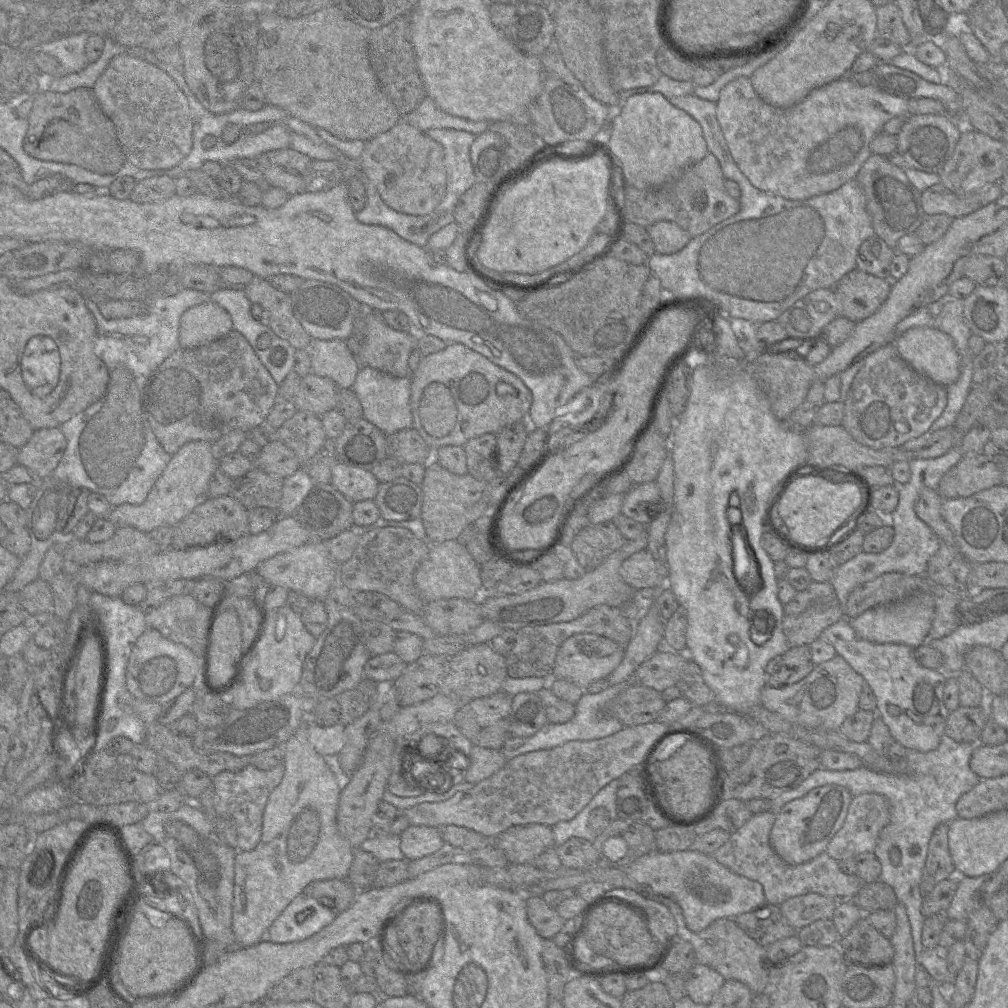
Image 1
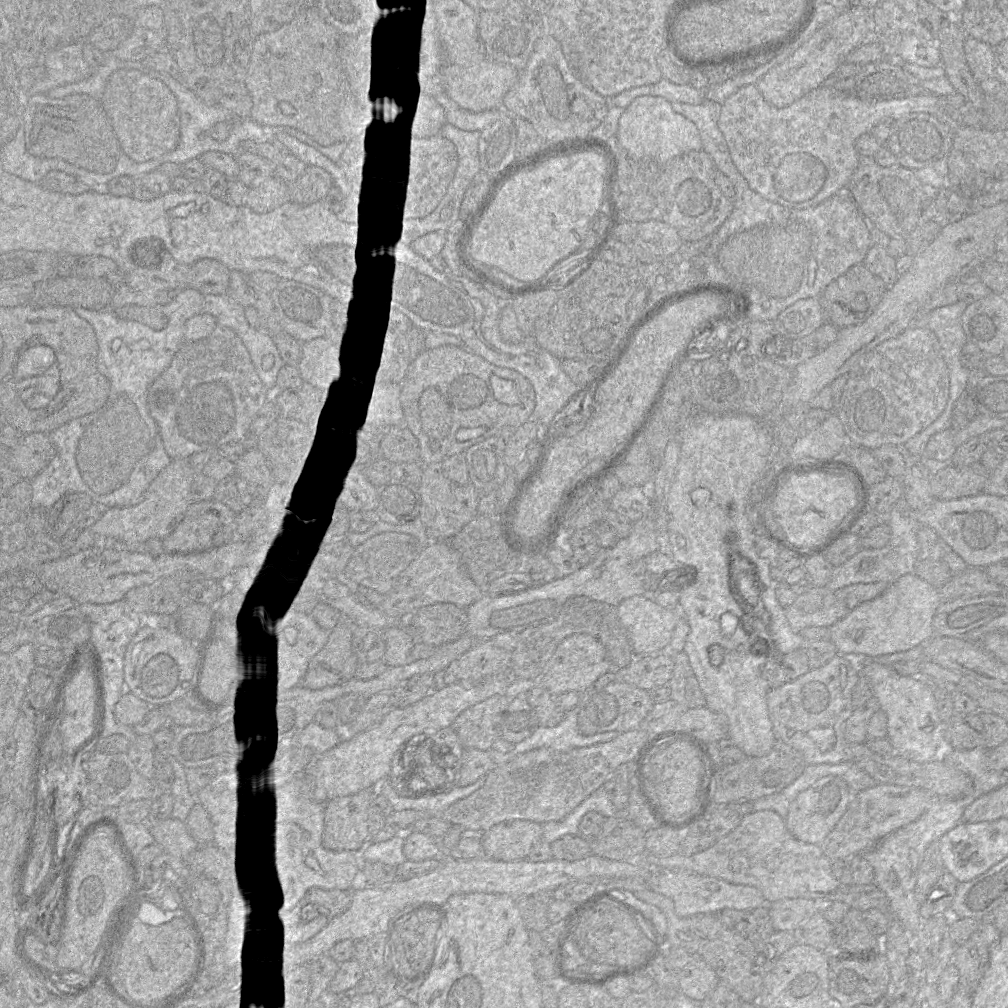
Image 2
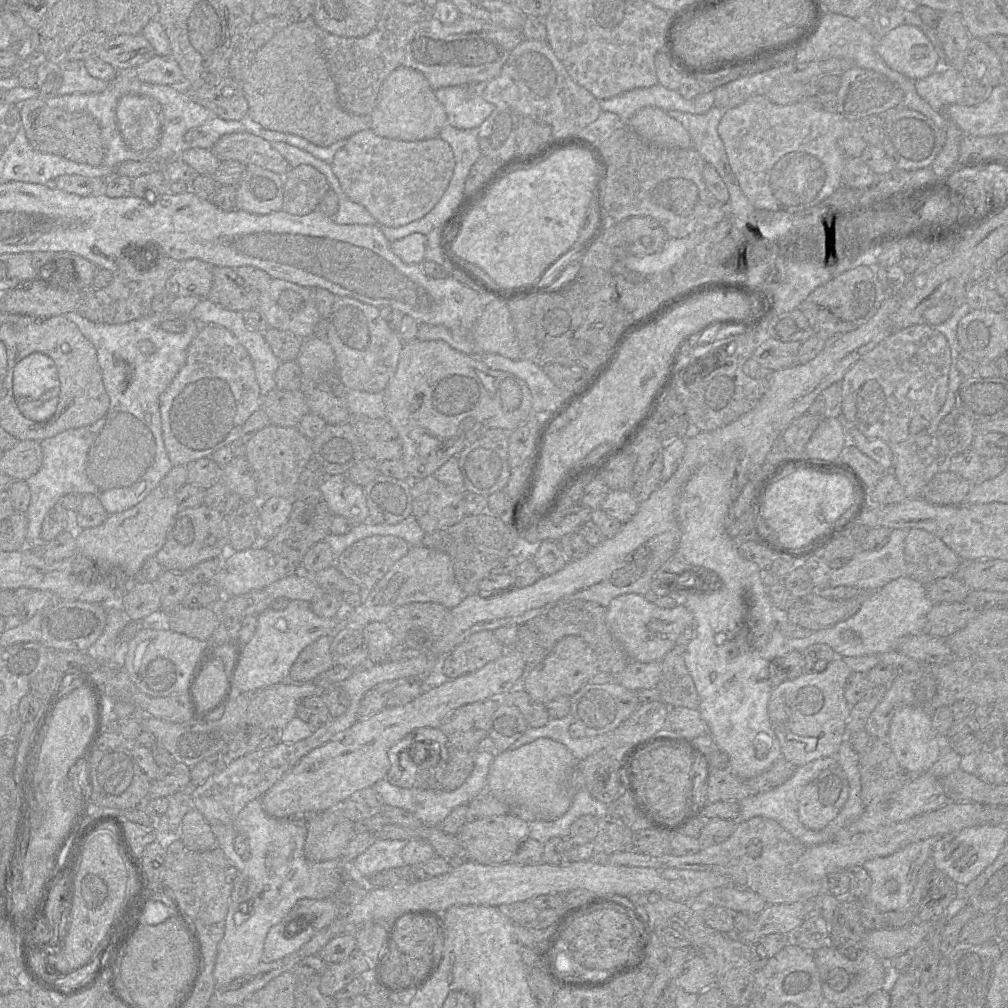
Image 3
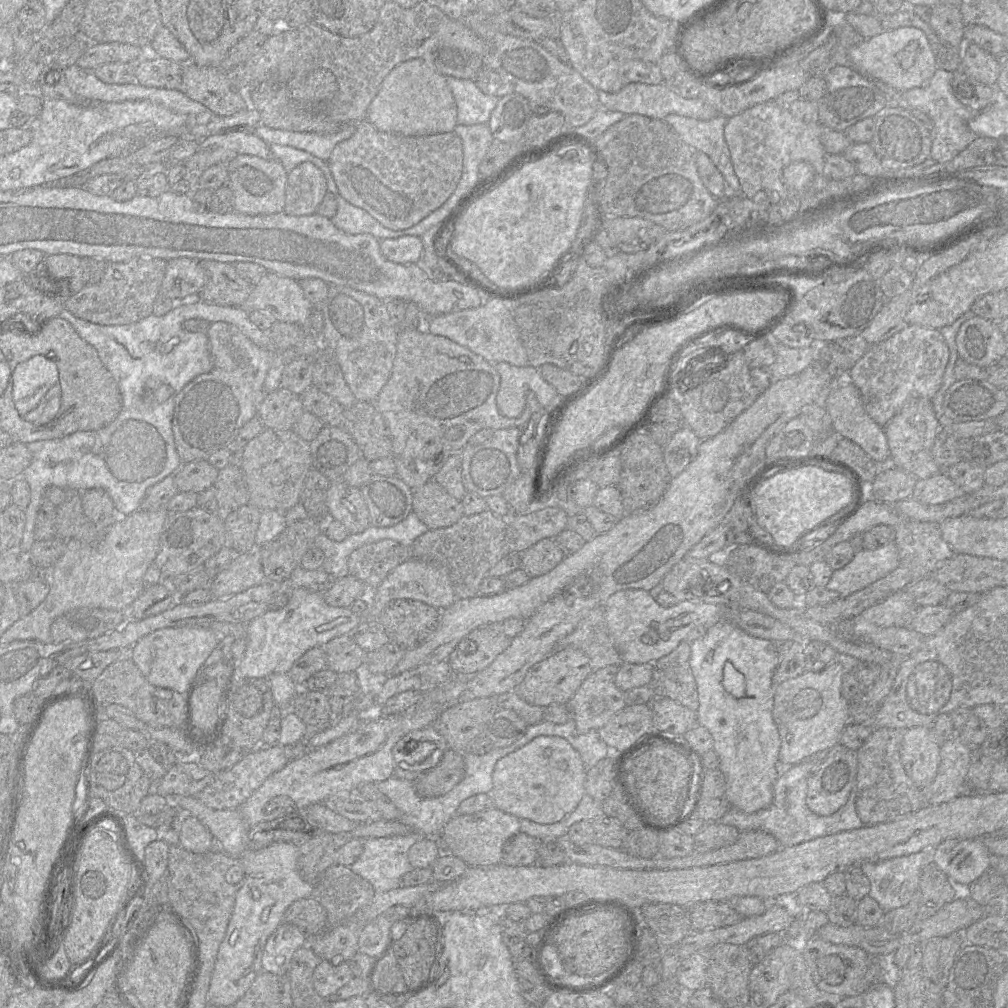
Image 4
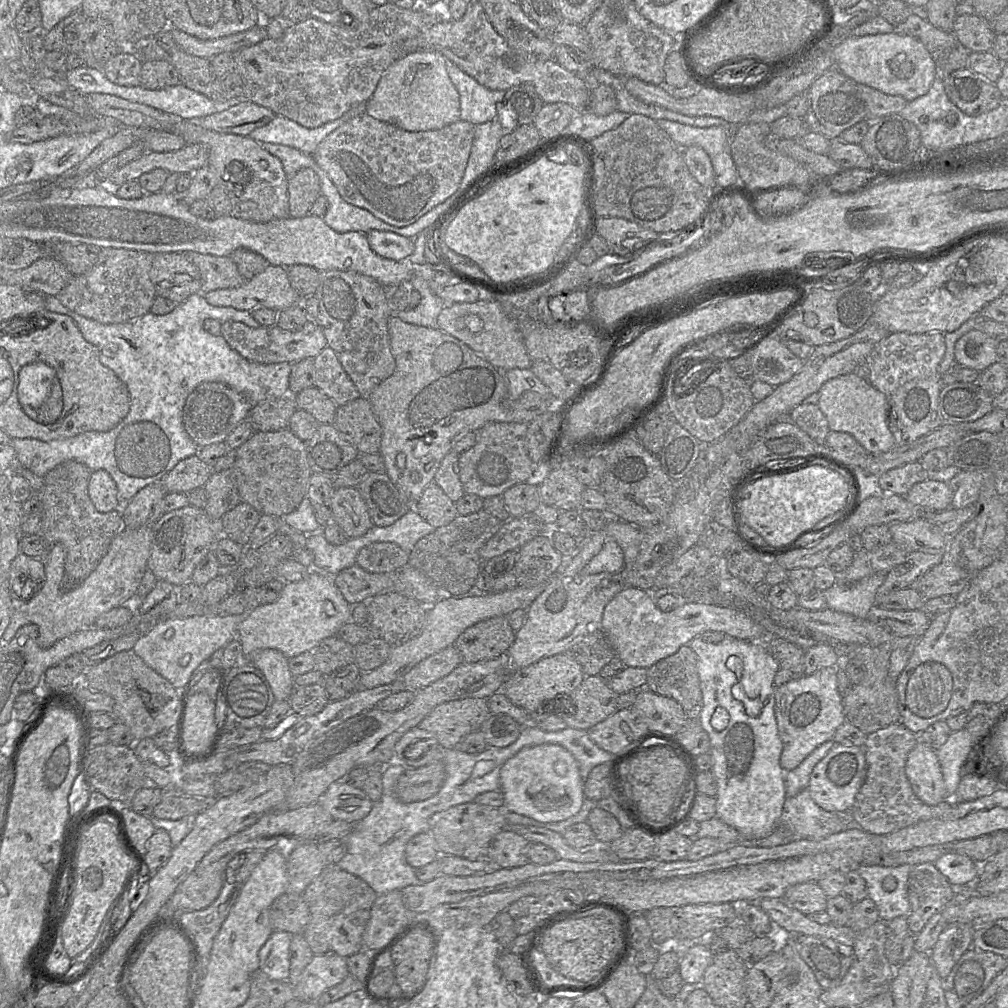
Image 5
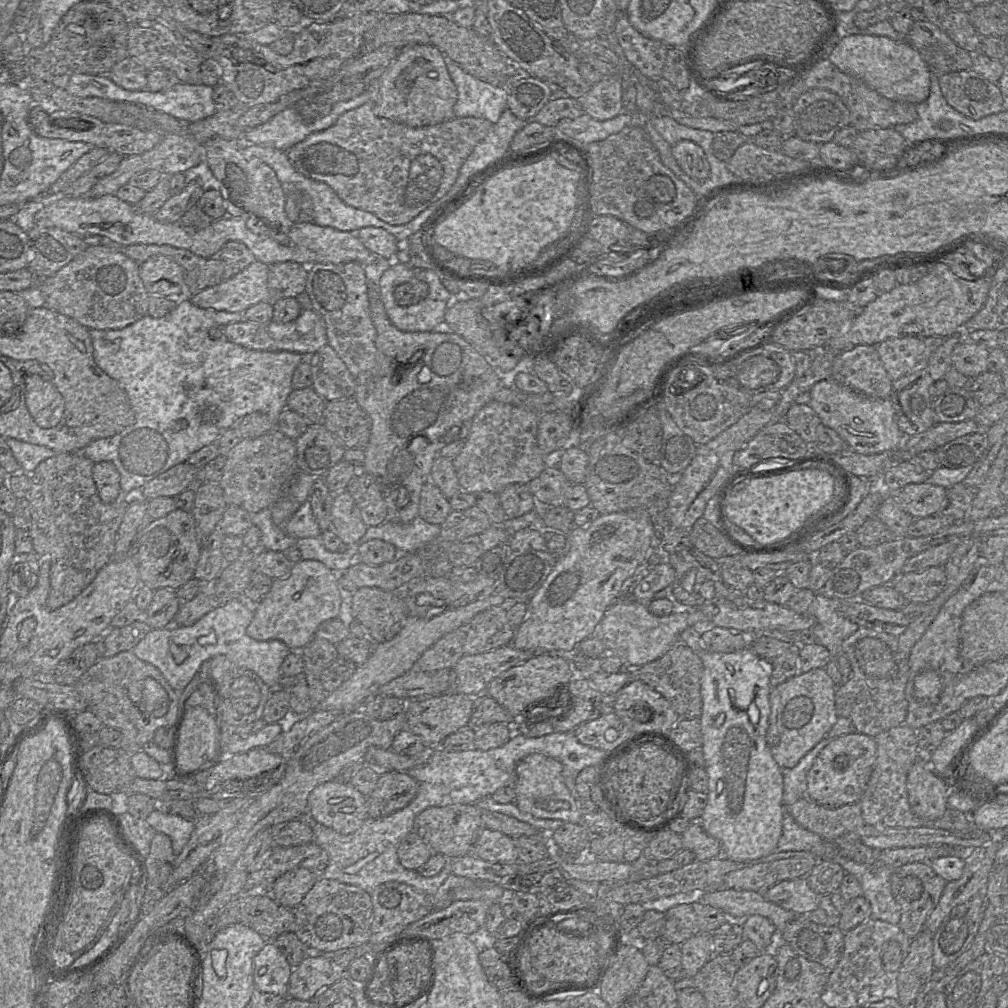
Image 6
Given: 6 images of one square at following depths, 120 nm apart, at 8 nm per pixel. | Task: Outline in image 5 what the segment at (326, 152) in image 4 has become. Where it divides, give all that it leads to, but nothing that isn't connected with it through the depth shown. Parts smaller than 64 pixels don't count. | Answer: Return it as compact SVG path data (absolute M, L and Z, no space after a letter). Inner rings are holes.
M366 102L359 103L340 118L317 128L306 128L283 116L275 116L266 125L254 129L249 137L257 142L282 144L313 155L317 146L335 129L365 113Z

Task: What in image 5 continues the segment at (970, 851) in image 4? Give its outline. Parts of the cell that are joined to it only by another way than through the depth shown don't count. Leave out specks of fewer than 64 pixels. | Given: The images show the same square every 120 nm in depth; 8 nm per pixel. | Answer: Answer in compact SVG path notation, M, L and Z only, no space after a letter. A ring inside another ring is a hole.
M947 853L938 858L934 865L951 885L972 886L979 876L981 864L965 855Z

